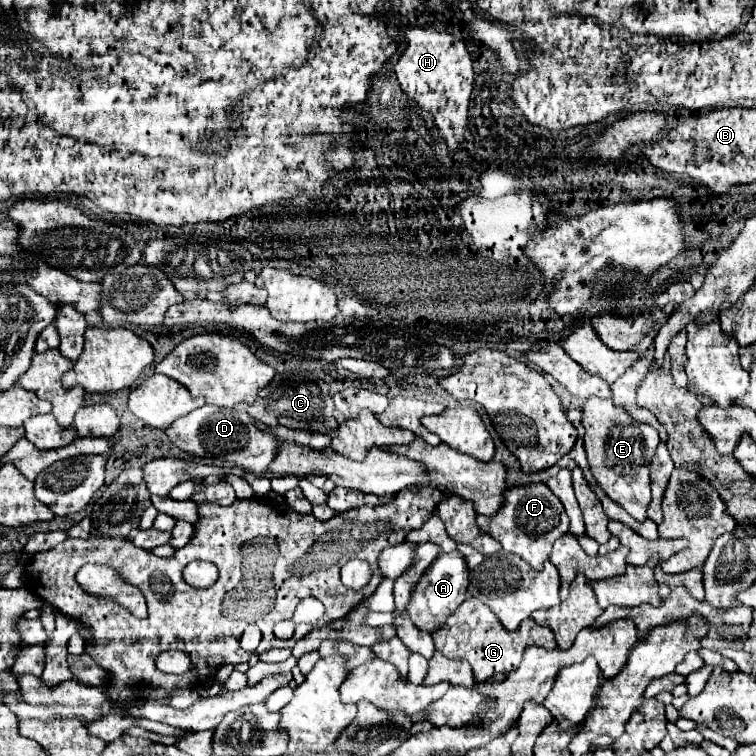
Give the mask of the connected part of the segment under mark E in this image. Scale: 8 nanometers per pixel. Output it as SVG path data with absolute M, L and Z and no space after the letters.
M589 396L581 406L585 428L585 452L597 484L611 500L617 500L635 520L645 520L645 510L651 502L649 490L649 462L659 444L655 428L635 422L623 408L617 408L609 398Z

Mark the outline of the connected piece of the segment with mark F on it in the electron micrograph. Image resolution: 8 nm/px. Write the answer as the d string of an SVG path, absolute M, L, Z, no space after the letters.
M527 484L505 490L505 502L501 510L489 518L489 532L503 546L503 550L521 556L535 570L541 570L543 562L551 554L553 542L561 538L565 530L569 530L569 516L561 500L545 484Z

